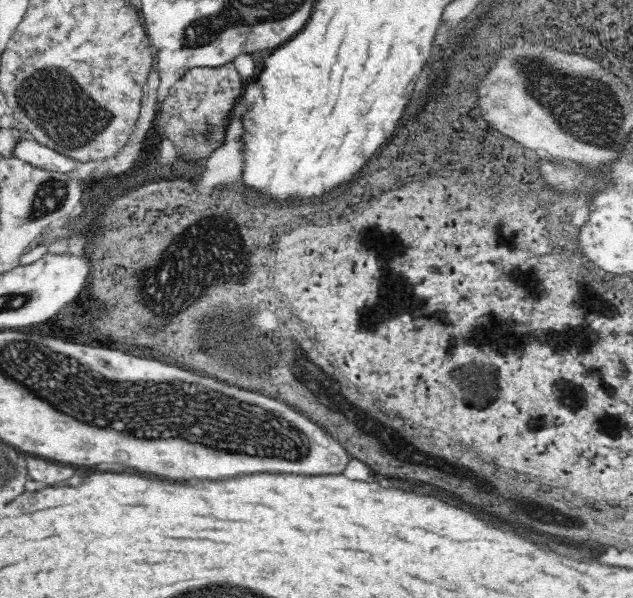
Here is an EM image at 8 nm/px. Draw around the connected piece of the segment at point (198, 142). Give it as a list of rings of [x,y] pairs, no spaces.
[[[231,62],[220,67],[196,68],[186,72],[162,103],[162,111],[168,116],[164,134],[172,141],[179,157],[208,157],[212,150],[222,145],[224,128],[228,126],[228,113],[232,102],[238,99],[244,83],[237,76]]]

